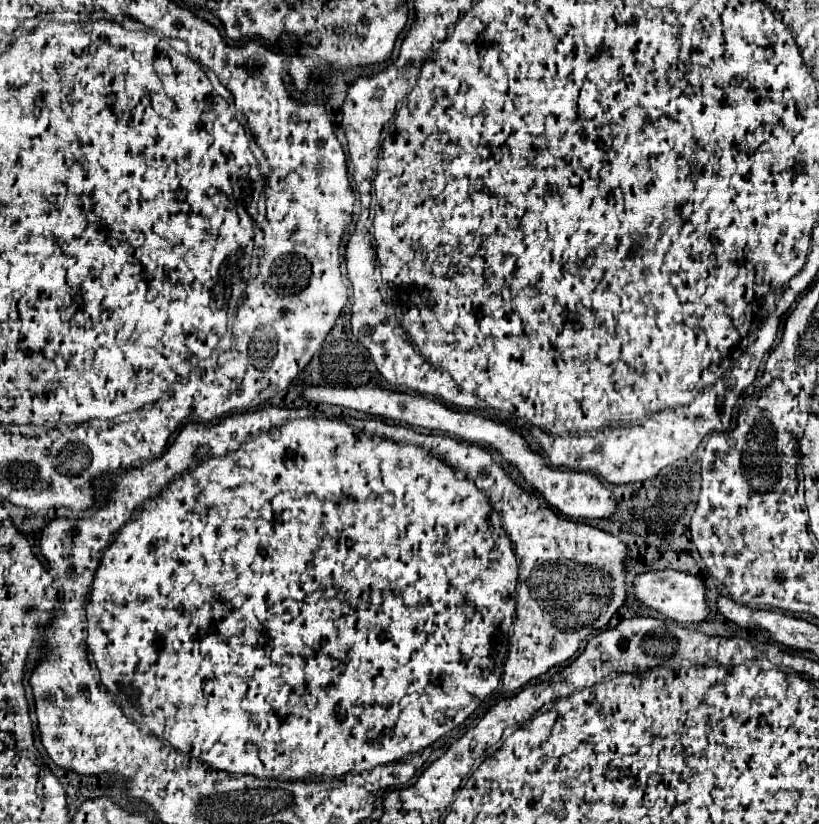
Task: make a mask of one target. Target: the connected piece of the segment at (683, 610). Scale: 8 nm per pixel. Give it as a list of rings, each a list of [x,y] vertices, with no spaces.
[[[650,570],[644,574],[638,574],[634,578],[634,594],[636,598],[646,604],[648,608],[660,612],[662,616],[678,622],[678,624],[690,624],[690,622],[700,622],[710,616],[706,598],[704,598],[706,586],[704,580],[686,572],[676,572],[676,570]]]

